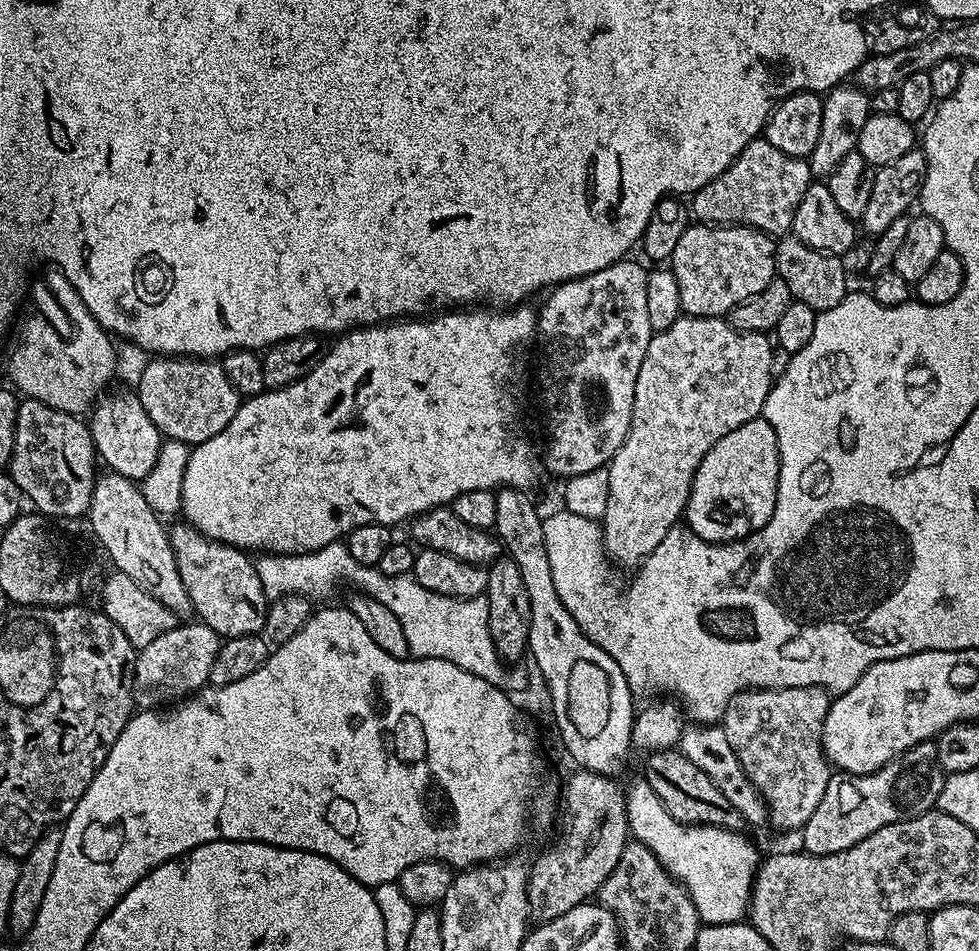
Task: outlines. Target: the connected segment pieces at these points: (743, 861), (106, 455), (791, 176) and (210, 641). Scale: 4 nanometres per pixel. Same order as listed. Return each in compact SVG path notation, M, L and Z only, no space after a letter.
M647 779L632 780L626 784L627 792L624 797L626 802L626 818L628 831L635 843L646 846L662 862L662 866L674 877L687 891L688 897L694 902L696 912L700 915L705 925L734 924L745 919L752 899L752 884L756 881L756 869L762 859L761 853L756 853L756 848L743 835L740 830L731 828L715 828L705 824L683 824L674 818L666 806L654 794Z
M135 391L108 395L101 395L96 401L90 412L92 420L87 421L97 457L107 471L117 472L122 478L139 482L146 478L146 474L150 474L150 470L154 470L154 462L158 462L162 443L160 431L154 426L154 422L150 422L150 418L146 418L146 410L142 410L142 402Z
M757 138L740 151L736 161L722 174L691 193L690 212L702 224L739 224L779 238L791 233L794 210L798 210L802 194L806 194L812 183L814 177L807 159L782 154L770 142Z
M199 622L181 623L174 630L154 638L150 646L136 653L134 692L139 703L141 700L144 706L168 706L199 692L208 684L210 666L214 666L214 658L218 658L221 643L218 633Z

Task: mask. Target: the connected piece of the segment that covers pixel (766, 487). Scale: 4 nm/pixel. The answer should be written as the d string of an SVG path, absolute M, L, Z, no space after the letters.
M767 418L746 422L738 426L738 430L730 430L730 434L726 434L726 438L719 440L710 450L710 454L702 458L694 474L688 506L684 510L686 526L694 534L698 534L698 538L711 544L731 544L733 540L744 540L752 532L764 528L770 514L774 514L779 481L780 451L774 426L770 426Z

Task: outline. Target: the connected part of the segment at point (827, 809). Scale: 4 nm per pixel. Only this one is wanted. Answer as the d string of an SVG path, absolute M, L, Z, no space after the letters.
M932 742L906 750L886 766L865 776L837 771L826 786L826 794L822 794L822 802L818 802L814 814L804 823L803 851L810 856L838 854L862 842L862 838L870 838L870 834L882 830L882 826L933 811L944 778L945 773L936 764L936 746Z

